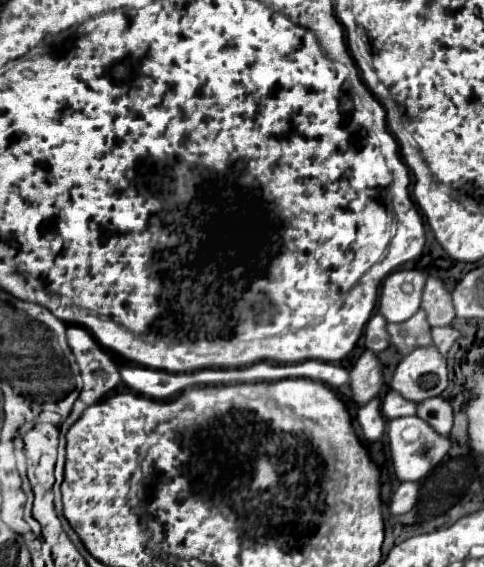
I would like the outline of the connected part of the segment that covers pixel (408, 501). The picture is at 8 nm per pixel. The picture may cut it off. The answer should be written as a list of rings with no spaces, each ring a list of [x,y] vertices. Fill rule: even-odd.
[[[400,483],[388,505],[390,515],[408,513],[416,505],[416,501],[418,501],[418,483]]]

